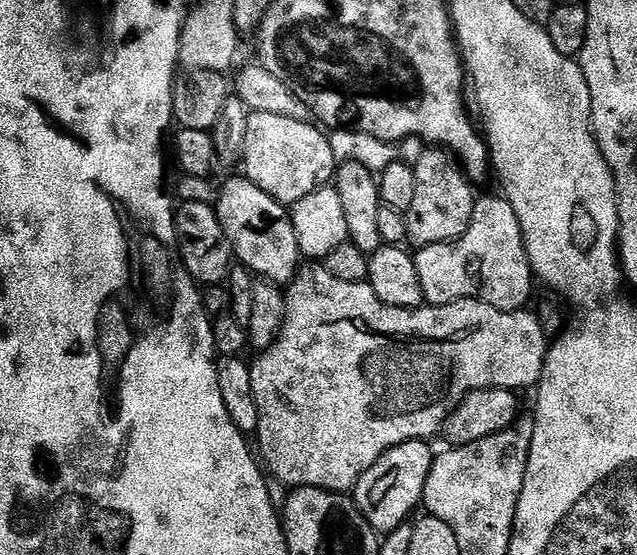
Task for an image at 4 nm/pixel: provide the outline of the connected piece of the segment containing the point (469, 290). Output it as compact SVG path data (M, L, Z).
M479 196L474 203L468 231L448 245L424 245L413 254L422 296L431 305L453 301L483 301L497 309L516 313L527 308L526 300L536 278L526 254L522 228L505 196Z

